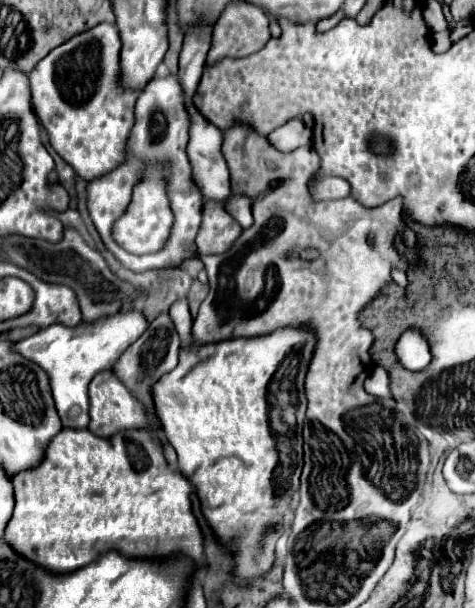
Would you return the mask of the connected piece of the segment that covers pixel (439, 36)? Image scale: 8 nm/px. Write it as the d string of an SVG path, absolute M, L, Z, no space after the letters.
M448 31L433 34L431 48L435 53L444 53L451 45L452 42Z

